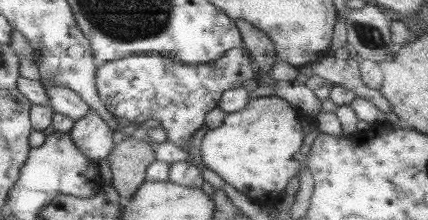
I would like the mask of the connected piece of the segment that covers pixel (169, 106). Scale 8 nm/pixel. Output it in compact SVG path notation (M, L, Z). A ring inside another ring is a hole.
M242 47L226 51L216 61L194 65L172 61L170 57L152 51L103 63L97 69L95 85L100 100L110 113L139 124L148 119L160 120L159 127L166 131L167 140L180 146L194 161L192 137L197 129L205 125L205 115L218 107L224 91L254 79L255 71L250 53Z

